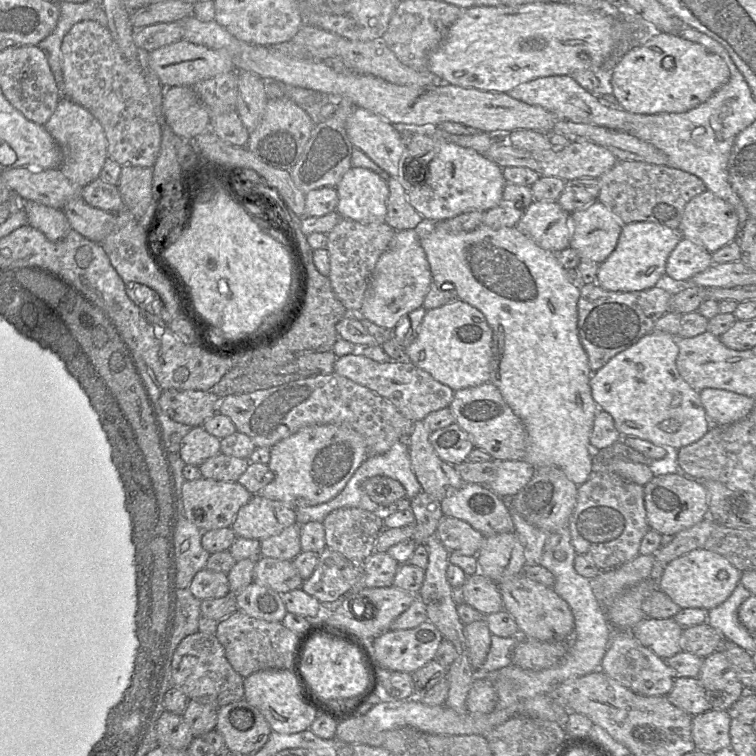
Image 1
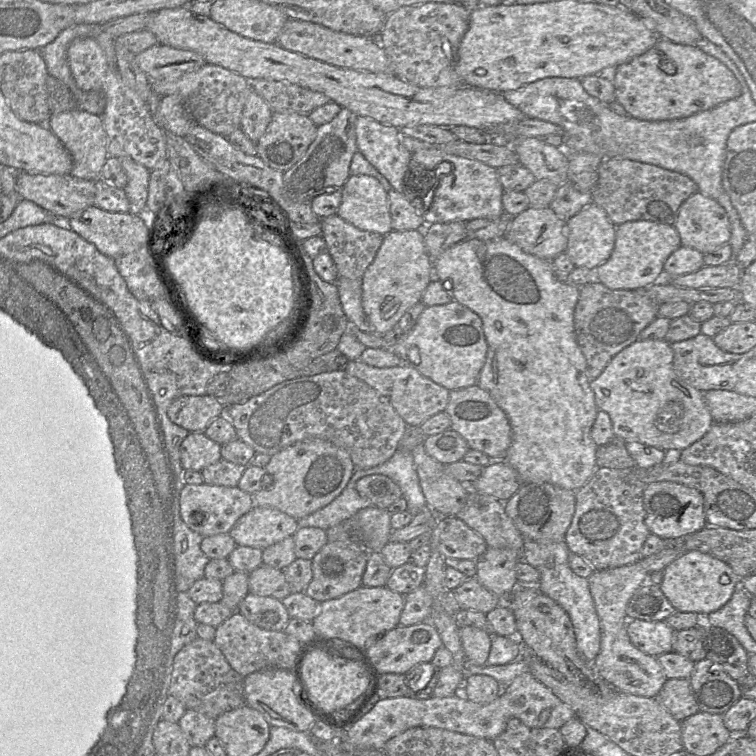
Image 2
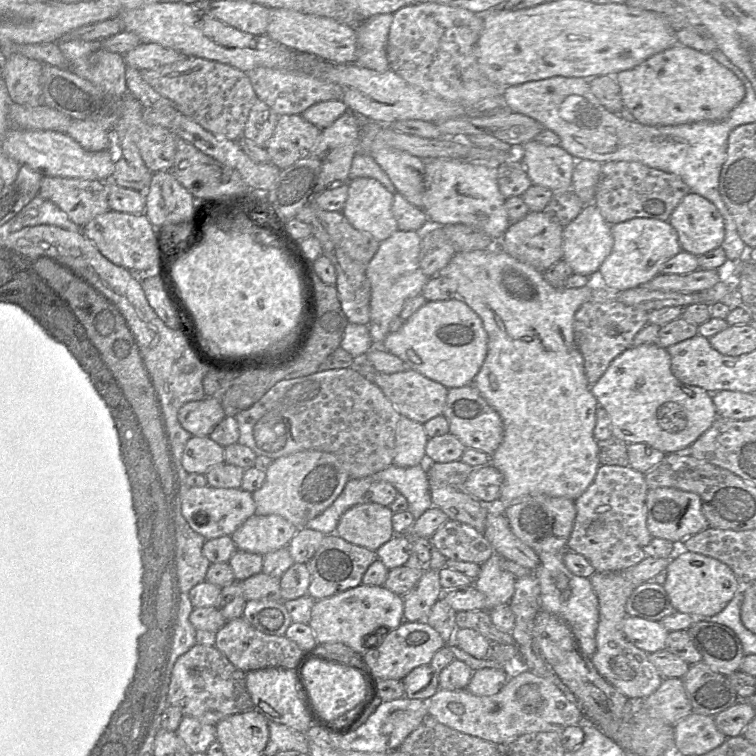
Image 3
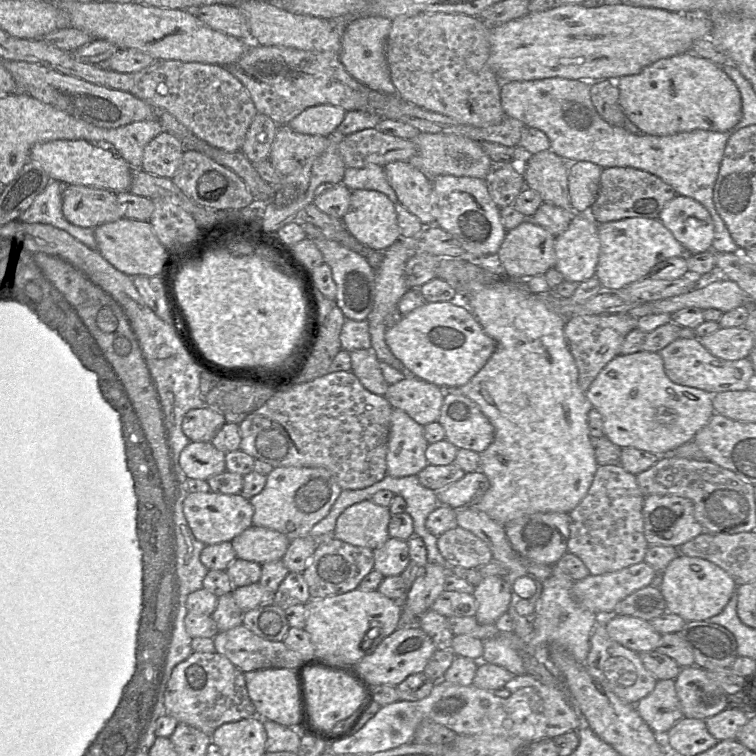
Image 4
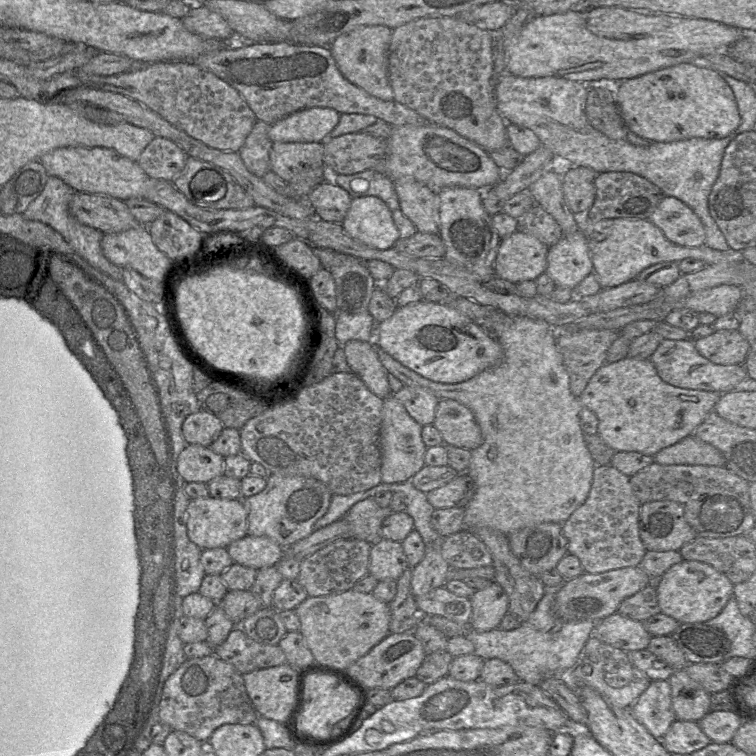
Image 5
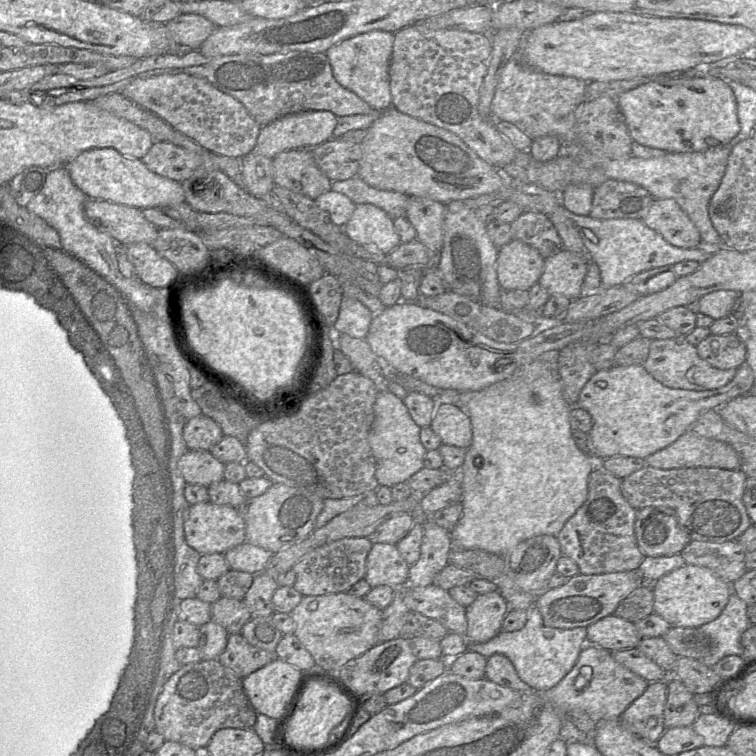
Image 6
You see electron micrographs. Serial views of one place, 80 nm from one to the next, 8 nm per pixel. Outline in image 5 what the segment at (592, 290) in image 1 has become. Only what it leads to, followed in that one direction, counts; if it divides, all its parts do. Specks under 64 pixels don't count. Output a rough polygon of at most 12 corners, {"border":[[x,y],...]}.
{"border":[[580,329],[557,339],[574,396],[619,335]]}

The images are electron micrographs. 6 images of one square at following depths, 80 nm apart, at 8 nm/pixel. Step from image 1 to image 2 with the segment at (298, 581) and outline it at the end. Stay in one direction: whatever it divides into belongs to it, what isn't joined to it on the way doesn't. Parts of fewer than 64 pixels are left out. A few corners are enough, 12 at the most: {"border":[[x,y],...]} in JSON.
{"border":[[260,565],[249,592],[282,600],[291,592],[282,569]]}

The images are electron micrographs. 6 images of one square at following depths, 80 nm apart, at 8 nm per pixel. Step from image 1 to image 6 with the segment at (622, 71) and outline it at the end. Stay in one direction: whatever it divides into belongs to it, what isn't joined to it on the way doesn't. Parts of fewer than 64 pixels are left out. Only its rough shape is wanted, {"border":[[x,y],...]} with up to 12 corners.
{"border":[[665,76],[616,99],[633,142],[699,152],[740,131],[720,77]]}

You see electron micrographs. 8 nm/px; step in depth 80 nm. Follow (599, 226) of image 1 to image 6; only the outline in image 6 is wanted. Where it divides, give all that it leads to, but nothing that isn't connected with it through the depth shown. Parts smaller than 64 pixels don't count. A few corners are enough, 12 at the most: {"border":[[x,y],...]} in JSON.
{"border":[[567,249],[545,259],[538,283],[574,300],[589,258]]}

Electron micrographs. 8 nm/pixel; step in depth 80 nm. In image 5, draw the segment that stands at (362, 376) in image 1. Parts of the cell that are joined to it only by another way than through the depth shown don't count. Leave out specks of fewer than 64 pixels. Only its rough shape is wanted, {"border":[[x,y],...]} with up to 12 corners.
{"border":[[404,385],[392,396],[421,426],[433,423],[440,401]]}

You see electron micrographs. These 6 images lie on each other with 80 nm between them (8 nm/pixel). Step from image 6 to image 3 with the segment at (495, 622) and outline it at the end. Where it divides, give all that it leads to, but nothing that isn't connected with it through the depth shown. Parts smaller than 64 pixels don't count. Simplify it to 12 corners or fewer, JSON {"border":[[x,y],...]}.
{"border":[[494,553],[480,567],[475,587],[485,610],[508,605],[516,577]]}

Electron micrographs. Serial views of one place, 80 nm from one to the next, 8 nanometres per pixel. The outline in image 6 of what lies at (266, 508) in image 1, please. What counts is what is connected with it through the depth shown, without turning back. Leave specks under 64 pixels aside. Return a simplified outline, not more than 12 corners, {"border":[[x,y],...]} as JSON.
{"border":[[245,541],[224,555],[230,569],[255,575],[272,553]]}

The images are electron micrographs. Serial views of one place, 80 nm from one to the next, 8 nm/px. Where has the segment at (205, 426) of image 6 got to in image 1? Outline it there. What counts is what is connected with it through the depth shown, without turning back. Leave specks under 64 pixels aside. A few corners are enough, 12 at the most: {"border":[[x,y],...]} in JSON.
{"border":[[169,389],[160,405],[196,427],[218,413],[210,390]]}

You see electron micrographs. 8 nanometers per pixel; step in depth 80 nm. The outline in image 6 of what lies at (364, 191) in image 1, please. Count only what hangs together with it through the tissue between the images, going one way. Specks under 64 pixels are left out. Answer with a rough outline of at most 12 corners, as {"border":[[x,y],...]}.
{"border":[[356,205],[343,229],[355,243],[389,254],[401,243],[393,219]]}

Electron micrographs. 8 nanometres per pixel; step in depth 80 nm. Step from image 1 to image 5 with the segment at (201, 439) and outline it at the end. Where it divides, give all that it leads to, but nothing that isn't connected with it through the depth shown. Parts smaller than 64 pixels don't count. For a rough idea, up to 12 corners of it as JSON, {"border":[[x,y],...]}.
{"border":[[188,444],[177,469],[187,483],[223,475],[224,457],[209,446]]}

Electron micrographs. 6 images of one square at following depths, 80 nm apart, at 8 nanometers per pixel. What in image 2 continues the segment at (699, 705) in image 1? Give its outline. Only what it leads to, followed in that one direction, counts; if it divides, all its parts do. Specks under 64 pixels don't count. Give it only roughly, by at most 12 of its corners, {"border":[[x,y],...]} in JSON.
{"border":[[667,679],[656,698],[680,722],[699,711],[690,681]]}

